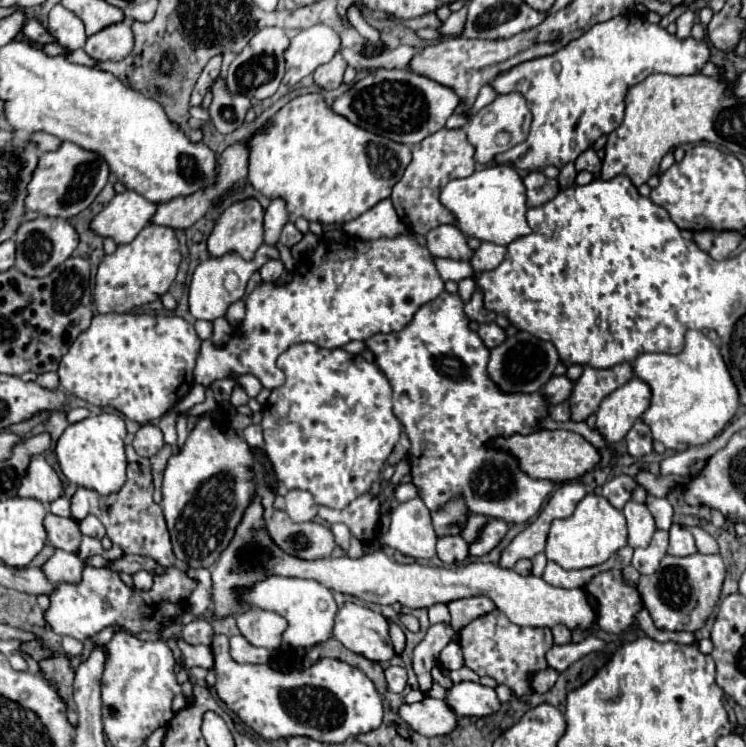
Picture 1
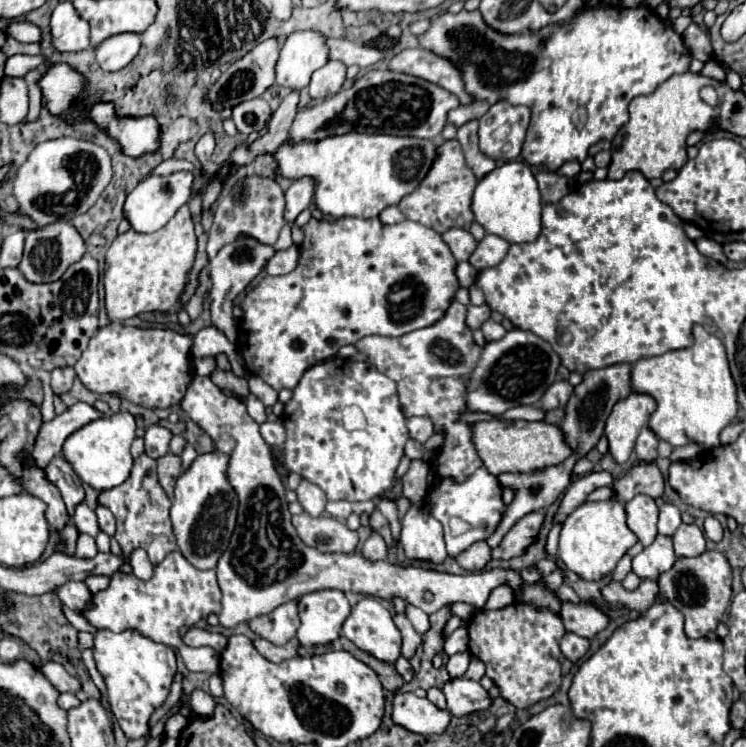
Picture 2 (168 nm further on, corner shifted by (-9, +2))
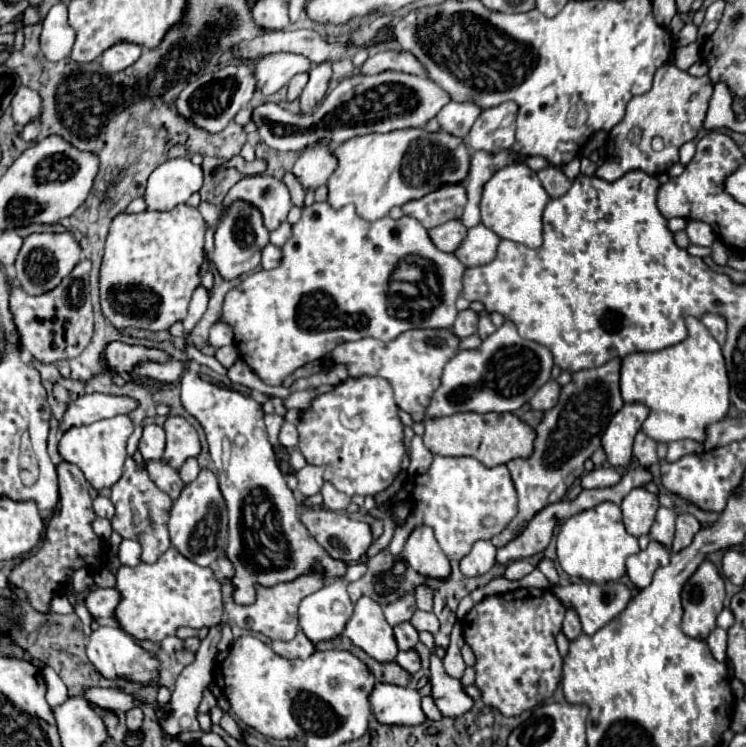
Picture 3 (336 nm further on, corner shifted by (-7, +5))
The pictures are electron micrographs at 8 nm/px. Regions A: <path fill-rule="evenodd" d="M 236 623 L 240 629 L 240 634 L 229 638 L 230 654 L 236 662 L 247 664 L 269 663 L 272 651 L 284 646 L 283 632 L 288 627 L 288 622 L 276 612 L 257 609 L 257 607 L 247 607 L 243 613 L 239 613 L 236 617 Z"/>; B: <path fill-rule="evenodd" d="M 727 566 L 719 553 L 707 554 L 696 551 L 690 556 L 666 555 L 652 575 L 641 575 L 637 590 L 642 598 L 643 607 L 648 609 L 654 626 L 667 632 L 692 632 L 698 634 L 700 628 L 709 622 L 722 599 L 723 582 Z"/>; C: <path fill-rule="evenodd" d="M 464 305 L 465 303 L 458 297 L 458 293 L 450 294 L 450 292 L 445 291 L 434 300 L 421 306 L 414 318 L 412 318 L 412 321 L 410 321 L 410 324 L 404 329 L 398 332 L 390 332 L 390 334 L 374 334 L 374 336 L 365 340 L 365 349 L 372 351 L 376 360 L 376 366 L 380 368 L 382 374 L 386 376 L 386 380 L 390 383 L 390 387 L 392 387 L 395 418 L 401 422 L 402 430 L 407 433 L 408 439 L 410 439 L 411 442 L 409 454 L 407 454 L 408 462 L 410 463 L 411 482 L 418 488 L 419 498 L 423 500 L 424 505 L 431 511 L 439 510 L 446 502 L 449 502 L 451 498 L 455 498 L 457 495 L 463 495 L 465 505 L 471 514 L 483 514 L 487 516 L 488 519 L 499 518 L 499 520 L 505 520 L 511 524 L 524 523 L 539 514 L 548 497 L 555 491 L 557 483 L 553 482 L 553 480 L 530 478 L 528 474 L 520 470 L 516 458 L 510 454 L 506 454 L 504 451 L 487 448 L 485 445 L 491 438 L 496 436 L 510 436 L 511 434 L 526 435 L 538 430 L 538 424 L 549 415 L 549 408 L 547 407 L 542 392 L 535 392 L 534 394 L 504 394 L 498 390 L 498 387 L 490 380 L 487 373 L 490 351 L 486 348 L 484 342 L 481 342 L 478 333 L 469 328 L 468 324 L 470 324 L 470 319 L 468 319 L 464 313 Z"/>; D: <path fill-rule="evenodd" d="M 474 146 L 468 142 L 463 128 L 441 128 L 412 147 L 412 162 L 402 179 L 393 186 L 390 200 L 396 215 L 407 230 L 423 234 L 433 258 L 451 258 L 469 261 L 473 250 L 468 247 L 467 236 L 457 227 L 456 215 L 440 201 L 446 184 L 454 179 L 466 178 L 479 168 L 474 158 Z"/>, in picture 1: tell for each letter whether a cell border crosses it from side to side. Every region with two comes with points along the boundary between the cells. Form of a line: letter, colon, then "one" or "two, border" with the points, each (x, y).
A: two, border (240, 634), (252, 644), (266, 647), (271, 652)
B: one
C: one
D: two, border (456, 225), (450, 223), (438, 225), (430, 229), (425, 235)

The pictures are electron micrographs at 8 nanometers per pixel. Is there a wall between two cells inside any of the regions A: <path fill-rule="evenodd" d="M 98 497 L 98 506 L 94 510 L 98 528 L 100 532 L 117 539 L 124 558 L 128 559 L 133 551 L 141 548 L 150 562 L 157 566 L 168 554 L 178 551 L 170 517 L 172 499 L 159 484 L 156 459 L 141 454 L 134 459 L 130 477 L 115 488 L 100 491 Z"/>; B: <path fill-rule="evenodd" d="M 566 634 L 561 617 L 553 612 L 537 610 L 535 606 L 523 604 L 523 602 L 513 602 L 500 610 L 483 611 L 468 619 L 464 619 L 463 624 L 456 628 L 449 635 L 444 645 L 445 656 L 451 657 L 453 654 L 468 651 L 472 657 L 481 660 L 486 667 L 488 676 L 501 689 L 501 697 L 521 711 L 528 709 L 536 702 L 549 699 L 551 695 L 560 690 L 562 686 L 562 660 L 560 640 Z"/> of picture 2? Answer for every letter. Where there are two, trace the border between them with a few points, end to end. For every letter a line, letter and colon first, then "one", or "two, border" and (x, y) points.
A: two, border (98, 505), (104, 505), (114, 517), (114, 536)
B: two, border (469, 618), (467, 625), (468, 650)

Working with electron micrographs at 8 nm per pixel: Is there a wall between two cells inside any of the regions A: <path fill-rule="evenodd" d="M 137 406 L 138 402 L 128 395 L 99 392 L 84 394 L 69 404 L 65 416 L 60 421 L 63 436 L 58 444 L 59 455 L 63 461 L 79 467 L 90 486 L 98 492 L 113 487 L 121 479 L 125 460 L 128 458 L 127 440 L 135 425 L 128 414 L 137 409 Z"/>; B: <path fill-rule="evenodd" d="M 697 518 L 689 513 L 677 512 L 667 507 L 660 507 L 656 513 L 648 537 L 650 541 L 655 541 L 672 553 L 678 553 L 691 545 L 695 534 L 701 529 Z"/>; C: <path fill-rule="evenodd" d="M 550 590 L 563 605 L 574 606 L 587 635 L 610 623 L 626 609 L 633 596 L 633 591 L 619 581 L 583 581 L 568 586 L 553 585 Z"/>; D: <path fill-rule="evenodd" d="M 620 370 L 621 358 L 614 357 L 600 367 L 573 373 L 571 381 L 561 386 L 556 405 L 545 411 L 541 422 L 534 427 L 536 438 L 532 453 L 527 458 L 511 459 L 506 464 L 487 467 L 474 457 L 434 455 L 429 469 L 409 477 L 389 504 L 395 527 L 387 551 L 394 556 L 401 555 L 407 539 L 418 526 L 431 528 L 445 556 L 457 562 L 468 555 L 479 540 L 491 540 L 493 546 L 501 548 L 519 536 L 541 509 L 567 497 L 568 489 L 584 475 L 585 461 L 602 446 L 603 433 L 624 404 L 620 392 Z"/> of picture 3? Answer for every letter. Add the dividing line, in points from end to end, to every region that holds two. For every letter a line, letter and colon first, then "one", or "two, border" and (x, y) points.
A: two, border (127, 414), (120, 413), (95, 420), (88, 424), (70, 426), (63, 432)
B: two, border (679, 513), (675, 519), (671, 549)
C: one
D: two, border (506, 463), (517, 495), (517, 511), (512, 519), (489, 539)

